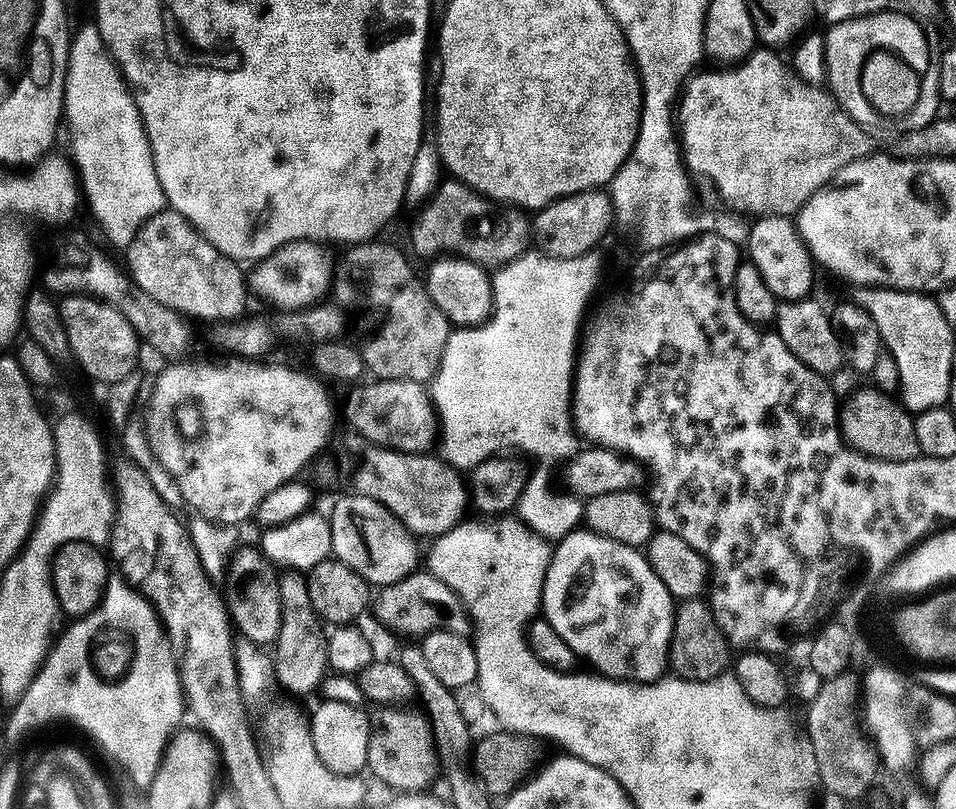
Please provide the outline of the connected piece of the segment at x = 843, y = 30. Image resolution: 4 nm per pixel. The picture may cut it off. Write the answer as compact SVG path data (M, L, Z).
M889 10L864 15L862 18L847 19L846 22L829 25L823 33L824 78L825 81L828 80L829 93L859 127L871 128L870 126L880 122L877 111L864 99L861 92L861 72L868 56L879 51L891 52L919 74L927 70L934 60L923 26L914 17L900 11Z

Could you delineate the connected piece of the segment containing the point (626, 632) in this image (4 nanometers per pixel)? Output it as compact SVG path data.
M591 530L568 532L552 549L540 603L543 619L548 621L558 638L562 638L579 659L581 656L586 663L593 664L588 666L599 675L637 684L648 684L665 675L669 667L668 647L672 641L674 597L651 569L641 549L614 542Z

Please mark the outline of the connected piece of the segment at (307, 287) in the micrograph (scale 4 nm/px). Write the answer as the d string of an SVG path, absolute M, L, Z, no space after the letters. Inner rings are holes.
M295 240L271 252L265 260L259 261L250 272L250 288L265 296L272 304L283 310L295 310L315 306L329 295L334 275L334 256L327 252L323 243L314 240Z

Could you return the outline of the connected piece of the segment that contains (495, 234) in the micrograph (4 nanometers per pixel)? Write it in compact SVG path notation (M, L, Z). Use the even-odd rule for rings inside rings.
M445 179L425 204L428 205L417 214L408 232L413 257L456 256L459 260L469 260L485 269L495 270L529 251L529 217L515 206L497 206L458 179Z

